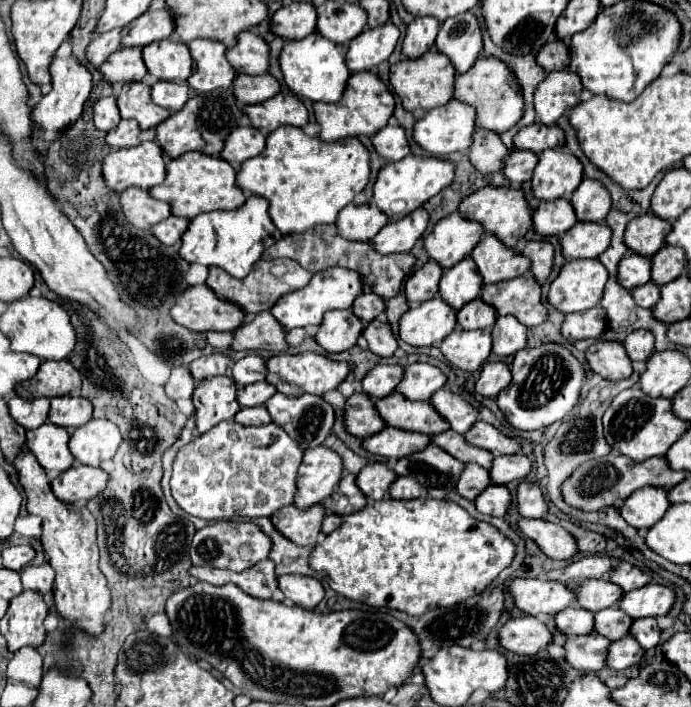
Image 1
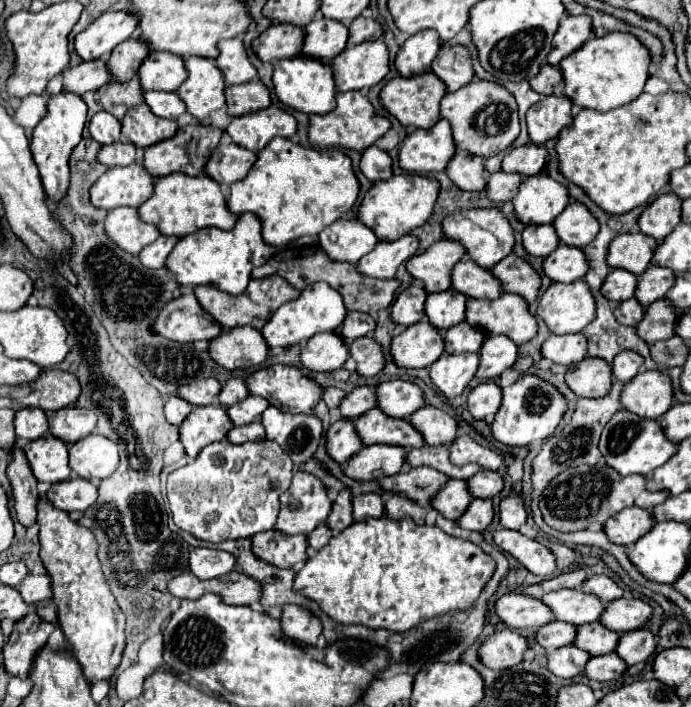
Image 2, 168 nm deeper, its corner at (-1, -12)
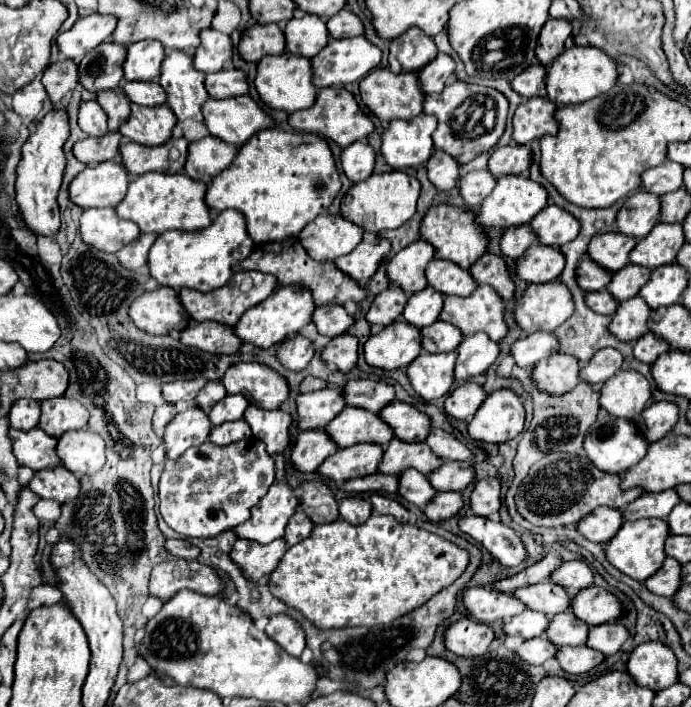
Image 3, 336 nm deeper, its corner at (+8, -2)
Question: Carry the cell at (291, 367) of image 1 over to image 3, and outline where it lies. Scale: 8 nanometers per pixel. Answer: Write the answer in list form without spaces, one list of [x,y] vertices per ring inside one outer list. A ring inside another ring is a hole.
[[[257,362],[233,364],[221,378],[227,394],[243,394],[263,410],[275,410],[287,400],[285,380],[271,368]]]

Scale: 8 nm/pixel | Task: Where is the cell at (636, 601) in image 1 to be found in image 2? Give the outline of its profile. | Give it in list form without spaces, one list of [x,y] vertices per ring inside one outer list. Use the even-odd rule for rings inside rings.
[[[620,598],[612,600],[602,612],[602,624],[614,632],[630,632],[638,630],[652,618],[652,606],[640,598]]]

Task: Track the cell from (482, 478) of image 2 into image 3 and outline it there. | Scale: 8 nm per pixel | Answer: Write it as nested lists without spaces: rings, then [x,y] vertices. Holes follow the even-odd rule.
[[[443,462],[427,478],[437,492],[461,492],[471,484],[473,468],[469,462]]]

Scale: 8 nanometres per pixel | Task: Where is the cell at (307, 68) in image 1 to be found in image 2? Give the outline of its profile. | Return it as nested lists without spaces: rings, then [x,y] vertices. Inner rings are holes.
[[[308,56],[284,58],[274,68],[274,90],[280,102],[286,106],[306,112],[306,114],[326,114],[336,106],[336,90],[334,90],[334,72],[330,64],[322,60],[314,60]]]

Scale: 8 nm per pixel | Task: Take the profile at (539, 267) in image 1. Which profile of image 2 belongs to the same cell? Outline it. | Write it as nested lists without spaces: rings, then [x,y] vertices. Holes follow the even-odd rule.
[[[510,254],[504,260],[500,260],[492,268],[492,272],[500,278],[506,292],[520,294],[528,304],[532,304],[538,298],[540,274],[524,258]]]

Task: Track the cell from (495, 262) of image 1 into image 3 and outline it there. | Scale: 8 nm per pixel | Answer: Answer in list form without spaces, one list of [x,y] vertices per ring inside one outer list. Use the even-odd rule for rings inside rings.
[[[429,262],[425,268],[425,278],[427,284],[443,296],[469,296],[477,288],[473,286],[473,278],[469,278],[469,272],[453,266],[453,262]]]

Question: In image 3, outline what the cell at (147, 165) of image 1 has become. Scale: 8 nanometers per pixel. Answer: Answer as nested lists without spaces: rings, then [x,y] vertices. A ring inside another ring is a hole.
[[[119,162],[87,166],[69,184],[69,200],[81,208],[115,208],[127,194],[129,174]]]

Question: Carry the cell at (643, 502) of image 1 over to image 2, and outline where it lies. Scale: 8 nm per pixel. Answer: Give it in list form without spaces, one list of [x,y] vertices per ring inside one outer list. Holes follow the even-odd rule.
[[[630,506],[630,508],[618,512],[618,516],[612,516],[604,524],[604,532],[608,534],[608,538],[612,542],[630,546],[640,536],[650,532],[652,526],[654,526],[654,518],[652,518],[650,510],[638,508],[638,506]]]

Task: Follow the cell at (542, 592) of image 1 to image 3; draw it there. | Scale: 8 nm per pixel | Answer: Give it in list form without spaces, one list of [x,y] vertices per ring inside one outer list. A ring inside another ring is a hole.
[[[467,588],[463,592],[463,606],[475,620],[483,624],[509,620],[525,610],[525,606],[517,602],[517,598],[513,598],[511,594],[501,594],[493,588]]]

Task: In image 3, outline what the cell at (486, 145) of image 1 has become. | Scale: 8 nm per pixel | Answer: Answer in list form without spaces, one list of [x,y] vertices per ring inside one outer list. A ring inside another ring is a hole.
[[[435,150],[431,158],[427,160],[427,178],[437,186],[437,190],[451,190],[457,186],[459,178],[459,166],[449,158],[449,154],[441,154],[441,150]]]

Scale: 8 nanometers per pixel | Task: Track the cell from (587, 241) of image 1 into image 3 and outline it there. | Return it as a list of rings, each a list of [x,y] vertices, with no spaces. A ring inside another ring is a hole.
[[[533,244],[521,258],[517,258],[517,276],[527,284],[551,282],[561,276],[561,266],[565,260],[557,248]]]

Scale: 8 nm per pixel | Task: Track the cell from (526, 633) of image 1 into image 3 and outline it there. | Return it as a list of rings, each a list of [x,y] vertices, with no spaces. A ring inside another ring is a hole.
[[[461,618],[445,630],[447,650],[463,658],[485,654],[485,650],[489,650],[489,642],[493,642],[493,630],[471,618]]]

